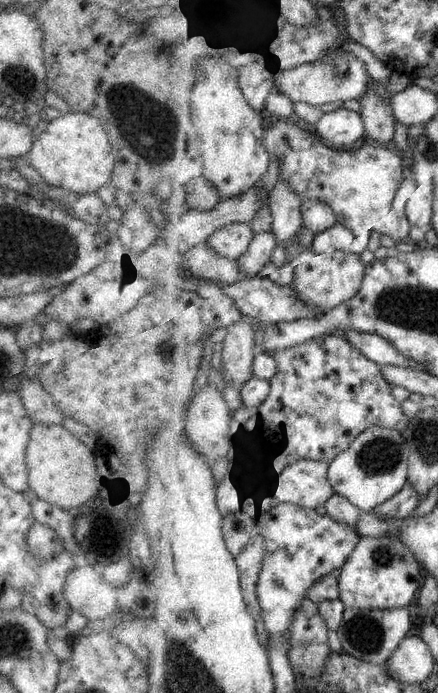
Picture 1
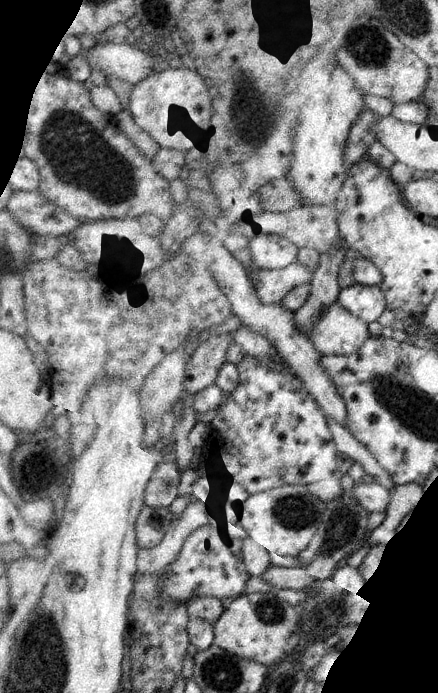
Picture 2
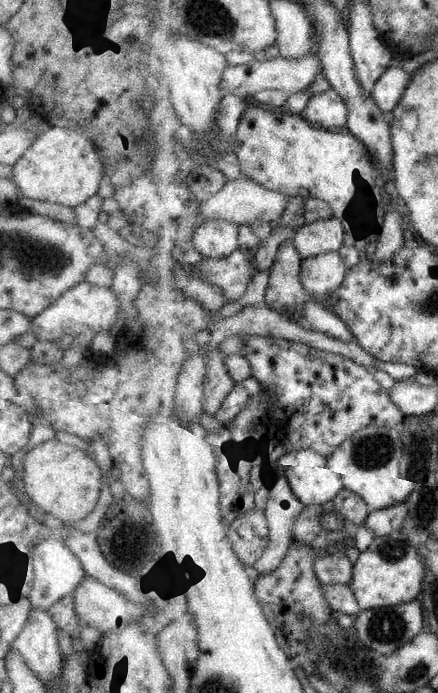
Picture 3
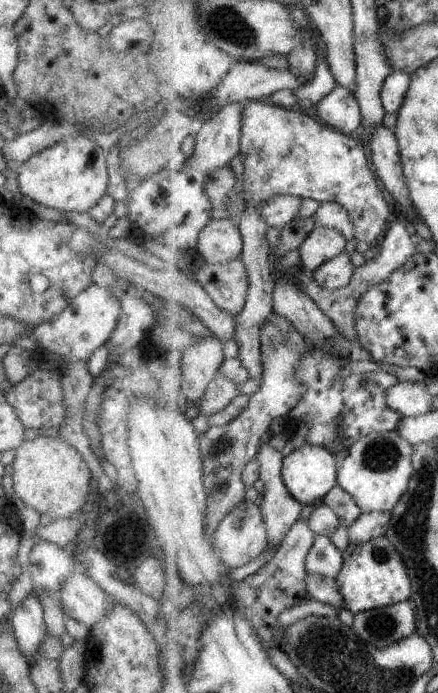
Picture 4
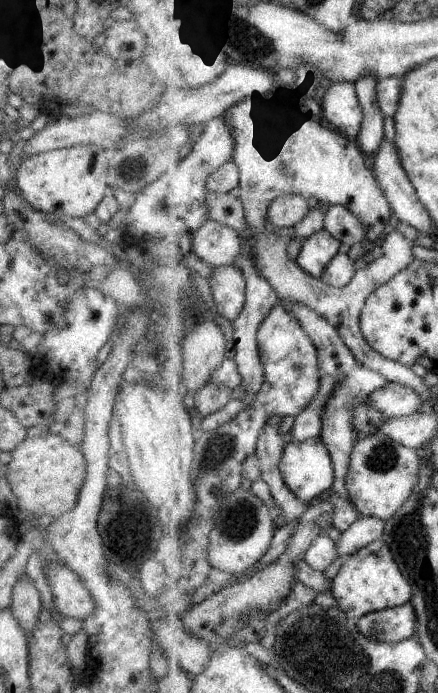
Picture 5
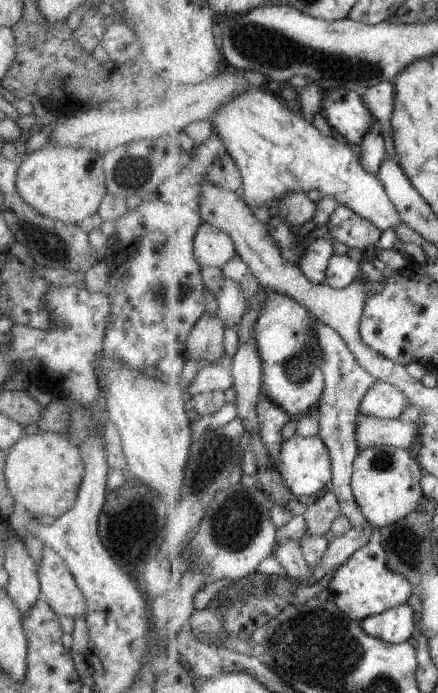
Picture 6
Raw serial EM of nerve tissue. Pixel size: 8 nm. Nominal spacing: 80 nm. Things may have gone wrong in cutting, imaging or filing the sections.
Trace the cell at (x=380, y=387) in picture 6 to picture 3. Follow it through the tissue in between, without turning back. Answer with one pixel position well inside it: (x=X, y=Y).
(x=416, y=400)

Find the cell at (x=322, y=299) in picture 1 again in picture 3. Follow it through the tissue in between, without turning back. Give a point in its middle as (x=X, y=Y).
(x=322, y=275)

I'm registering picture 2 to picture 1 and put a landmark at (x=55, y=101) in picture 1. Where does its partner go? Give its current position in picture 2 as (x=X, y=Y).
(x=180, y=48)

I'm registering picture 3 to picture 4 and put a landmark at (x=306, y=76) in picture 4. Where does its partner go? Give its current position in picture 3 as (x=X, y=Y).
(x=298, y=75)

